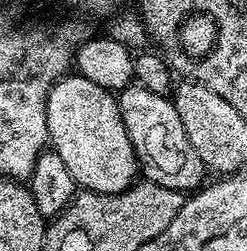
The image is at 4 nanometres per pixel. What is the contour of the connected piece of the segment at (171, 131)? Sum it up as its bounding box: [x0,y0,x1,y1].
[118,83,206,195]

